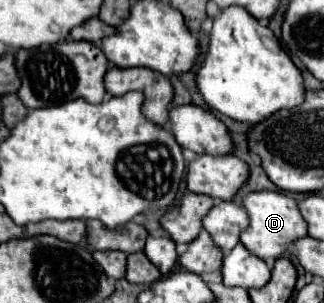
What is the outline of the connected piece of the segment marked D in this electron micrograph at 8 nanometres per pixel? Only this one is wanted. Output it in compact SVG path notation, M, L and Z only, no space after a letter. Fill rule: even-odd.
M260 191L260 193L250 193L248 197L244 197L242 205L248 211L250 227L240 235L240 241L252 255L256 255L262 261L276 261L282 253L292 249L296 239L302 239L308 235L308 223L300 215L300 209L294 197L288 197L278 191L276 193Z

